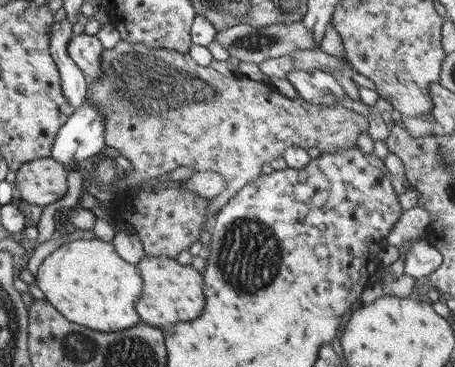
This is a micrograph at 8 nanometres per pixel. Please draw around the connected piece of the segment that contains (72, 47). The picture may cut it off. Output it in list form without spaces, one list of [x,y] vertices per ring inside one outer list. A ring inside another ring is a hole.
[[[85,32],[73,34],[67,42],[66,50],[73,63],[84,73],[87,82],[92,82],[100,74],[100,55],[104,50],[94,35]]]

